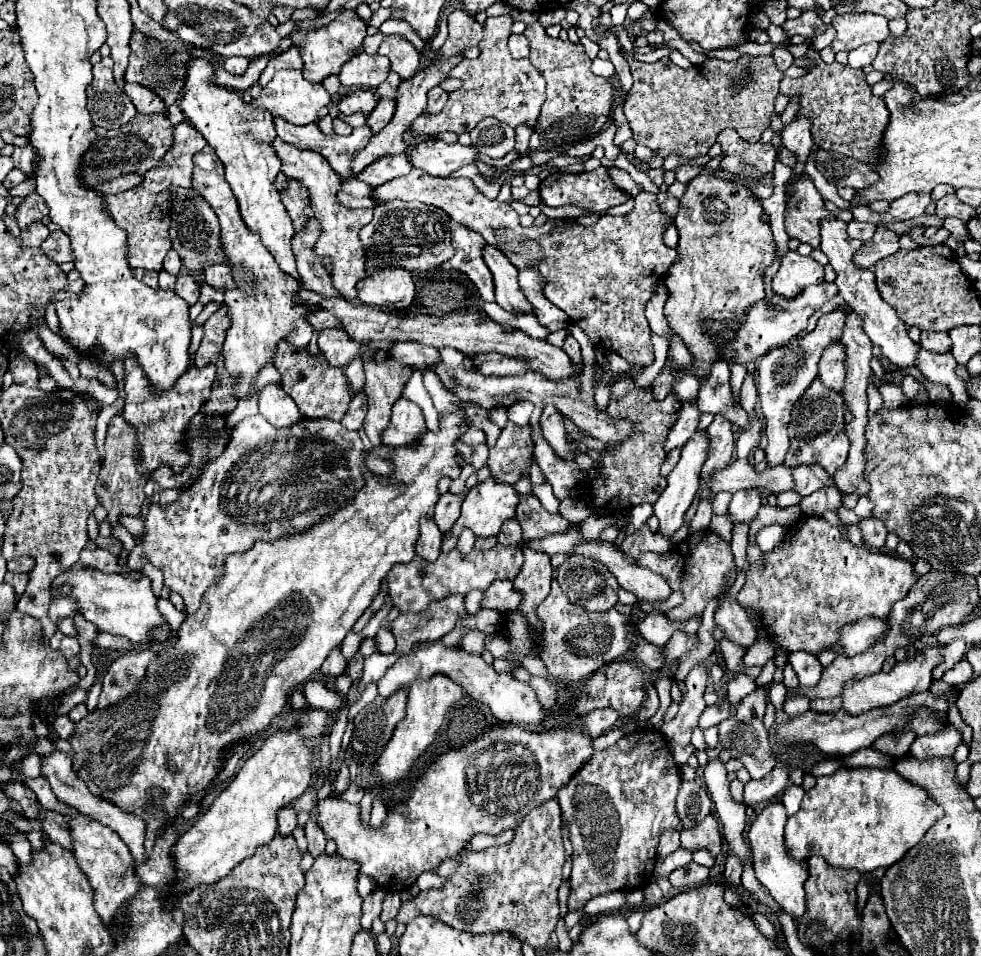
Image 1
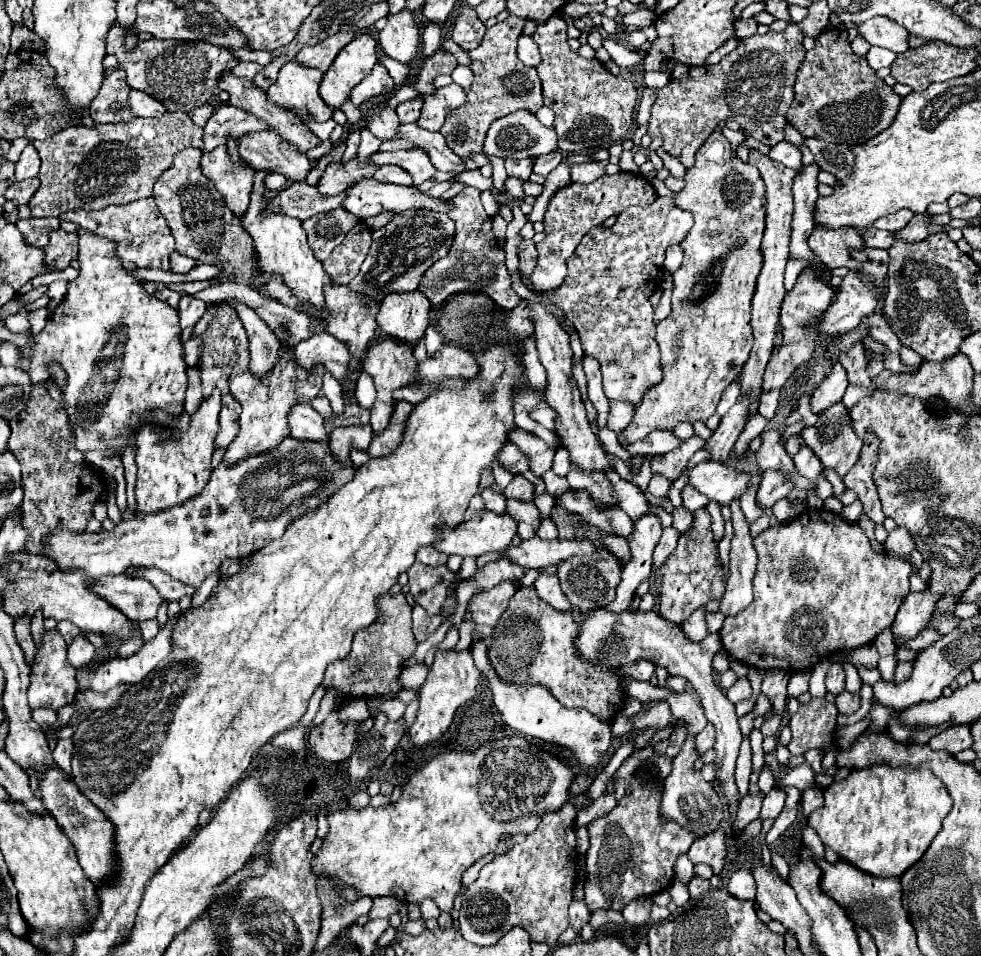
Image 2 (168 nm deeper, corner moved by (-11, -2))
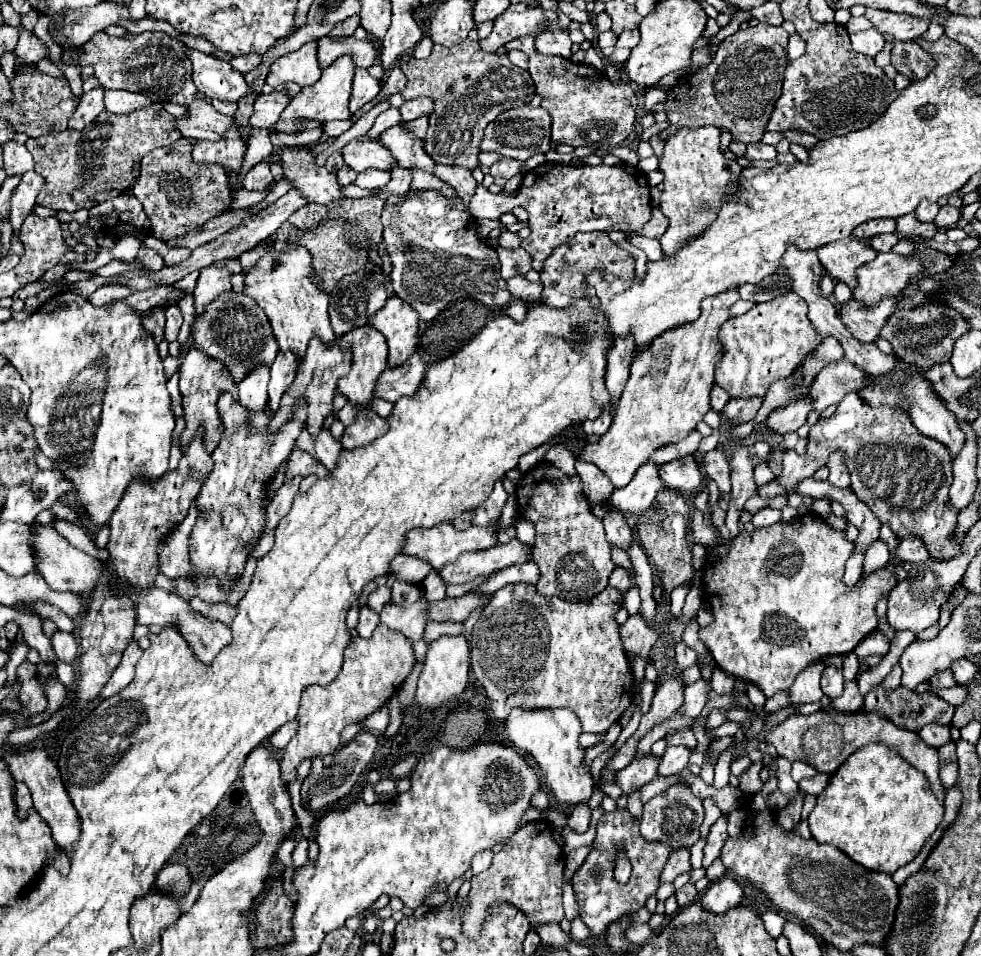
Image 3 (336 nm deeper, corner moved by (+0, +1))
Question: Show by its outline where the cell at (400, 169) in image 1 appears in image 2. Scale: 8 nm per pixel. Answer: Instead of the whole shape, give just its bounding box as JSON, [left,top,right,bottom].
[373,166,413,186]

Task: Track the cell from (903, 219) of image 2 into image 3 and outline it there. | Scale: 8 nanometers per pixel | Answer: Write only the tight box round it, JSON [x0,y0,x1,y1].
[854,221,896,241]

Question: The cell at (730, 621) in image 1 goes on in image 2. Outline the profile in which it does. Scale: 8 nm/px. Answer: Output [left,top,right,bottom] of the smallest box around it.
[721,500,757,616]

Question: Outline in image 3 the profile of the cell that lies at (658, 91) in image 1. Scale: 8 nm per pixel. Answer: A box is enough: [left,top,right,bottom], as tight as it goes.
[652,23,788,143]

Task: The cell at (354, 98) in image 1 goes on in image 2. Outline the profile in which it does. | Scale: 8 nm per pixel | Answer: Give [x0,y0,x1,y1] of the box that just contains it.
[365,108,401,140]

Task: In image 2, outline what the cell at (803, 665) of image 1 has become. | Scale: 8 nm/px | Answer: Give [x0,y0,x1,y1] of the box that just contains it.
[827,664,845,694]

